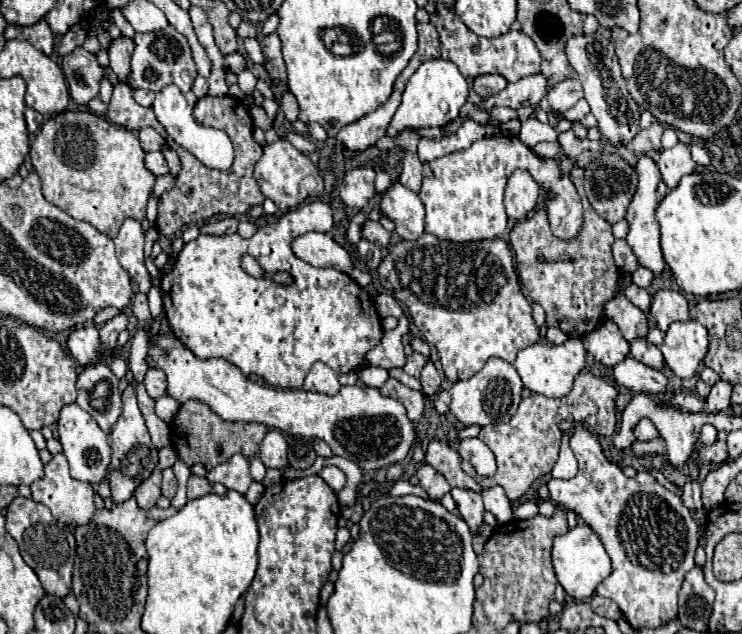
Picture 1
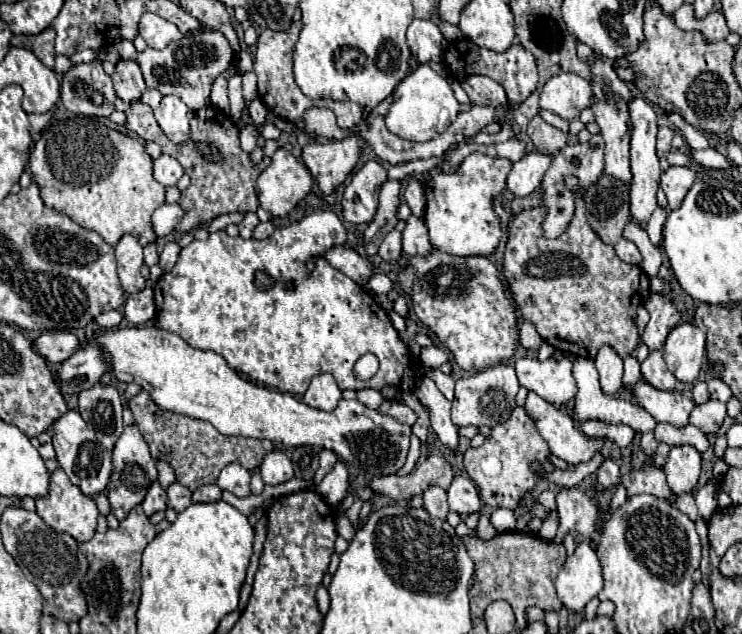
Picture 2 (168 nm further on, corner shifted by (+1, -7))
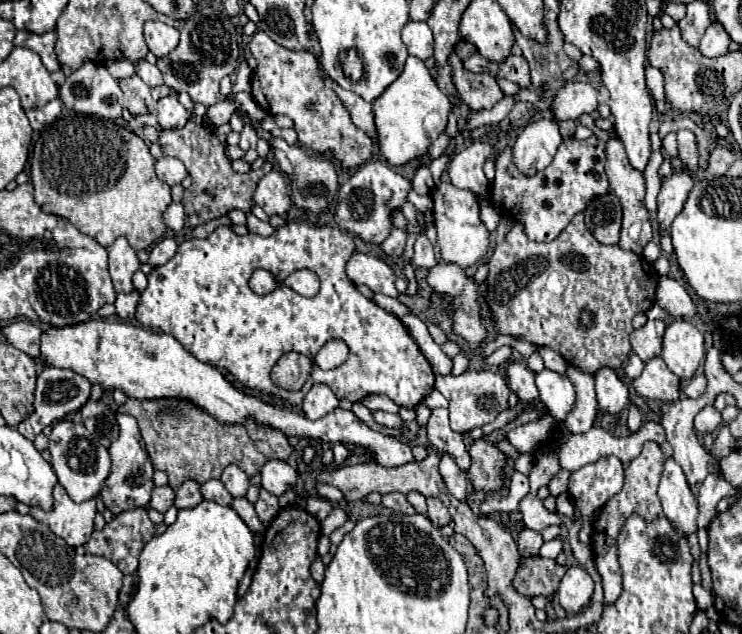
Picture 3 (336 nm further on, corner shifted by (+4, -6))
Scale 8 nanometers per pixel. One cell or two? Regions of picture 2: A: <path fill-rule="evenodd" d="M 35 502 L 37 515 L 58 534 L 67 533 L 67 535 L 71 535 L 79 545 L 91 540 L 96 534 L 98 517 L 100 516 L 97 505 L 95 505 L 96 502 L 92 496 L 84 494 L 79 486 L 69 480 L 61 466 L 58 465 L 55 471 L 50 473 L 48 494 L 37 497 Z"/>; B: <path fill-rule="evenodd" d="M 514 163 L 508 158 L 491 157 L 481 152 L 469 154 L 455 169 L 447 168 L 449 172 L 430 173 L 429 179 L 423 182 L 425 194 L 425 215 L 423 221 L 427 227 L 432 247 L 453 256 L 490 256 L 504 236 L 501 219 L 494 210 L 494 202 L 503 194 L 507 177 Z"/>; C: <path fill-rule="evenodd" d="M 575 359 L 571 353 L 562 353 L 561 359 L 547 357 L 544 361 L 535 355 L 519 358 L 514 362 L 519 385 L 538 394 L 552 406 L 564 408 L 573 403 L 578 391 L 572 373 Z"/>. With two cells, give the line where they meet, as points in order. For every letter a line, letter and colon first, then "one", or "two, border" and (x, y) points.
A: one
B: one
C: one

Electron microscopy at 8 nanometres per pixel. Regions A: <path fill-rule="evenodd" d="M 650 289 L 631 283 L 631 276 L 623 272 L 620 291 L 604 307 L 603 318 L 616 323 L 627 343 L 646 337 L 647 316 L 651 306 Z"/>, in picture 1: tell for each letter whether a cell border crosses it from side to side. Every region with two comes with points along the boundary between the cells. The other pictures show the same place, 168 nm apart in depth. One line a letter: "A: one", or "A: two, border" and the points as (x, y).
A: two, border (631, 284), (623, 291), (623, 294), (647, 315)

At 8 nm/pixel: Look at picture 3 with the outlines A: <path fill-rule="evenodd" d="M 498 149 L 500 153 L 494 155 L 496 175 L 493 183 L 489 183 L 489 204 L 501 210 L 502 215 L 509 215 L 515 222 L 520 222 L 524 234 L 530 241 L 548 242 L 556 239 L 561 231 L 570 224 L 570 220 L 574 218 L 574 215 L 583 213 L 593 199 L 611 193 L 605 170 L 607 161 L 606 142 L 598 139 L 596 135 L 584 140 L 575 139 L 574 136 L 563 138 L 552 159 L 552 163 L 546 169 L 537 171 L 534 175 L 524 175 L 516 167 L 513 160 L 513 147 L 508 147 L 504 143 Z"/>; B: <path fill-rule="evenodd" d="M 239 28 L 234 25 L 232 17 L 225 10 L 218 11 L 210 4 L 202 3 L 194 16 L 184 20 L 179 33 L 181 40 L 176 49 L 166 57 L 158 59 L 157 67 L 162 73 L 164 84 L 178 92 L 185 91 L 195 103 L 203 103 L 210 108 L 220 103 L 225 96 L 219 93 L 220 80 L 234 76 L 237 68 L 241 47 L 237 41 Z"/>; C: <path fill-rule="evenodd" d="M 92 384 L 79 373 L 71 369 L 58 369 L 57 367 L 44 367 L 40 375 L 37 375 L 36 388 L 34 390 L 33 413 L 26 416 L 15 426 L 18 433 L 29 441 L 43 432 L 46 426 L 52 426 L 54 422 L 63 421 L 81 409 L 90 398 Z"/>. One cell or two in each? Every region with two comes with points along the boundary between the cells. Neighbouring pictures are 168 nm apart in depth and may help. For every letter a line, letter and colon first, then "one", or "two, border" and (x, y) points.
A: one
B: one
C: one

